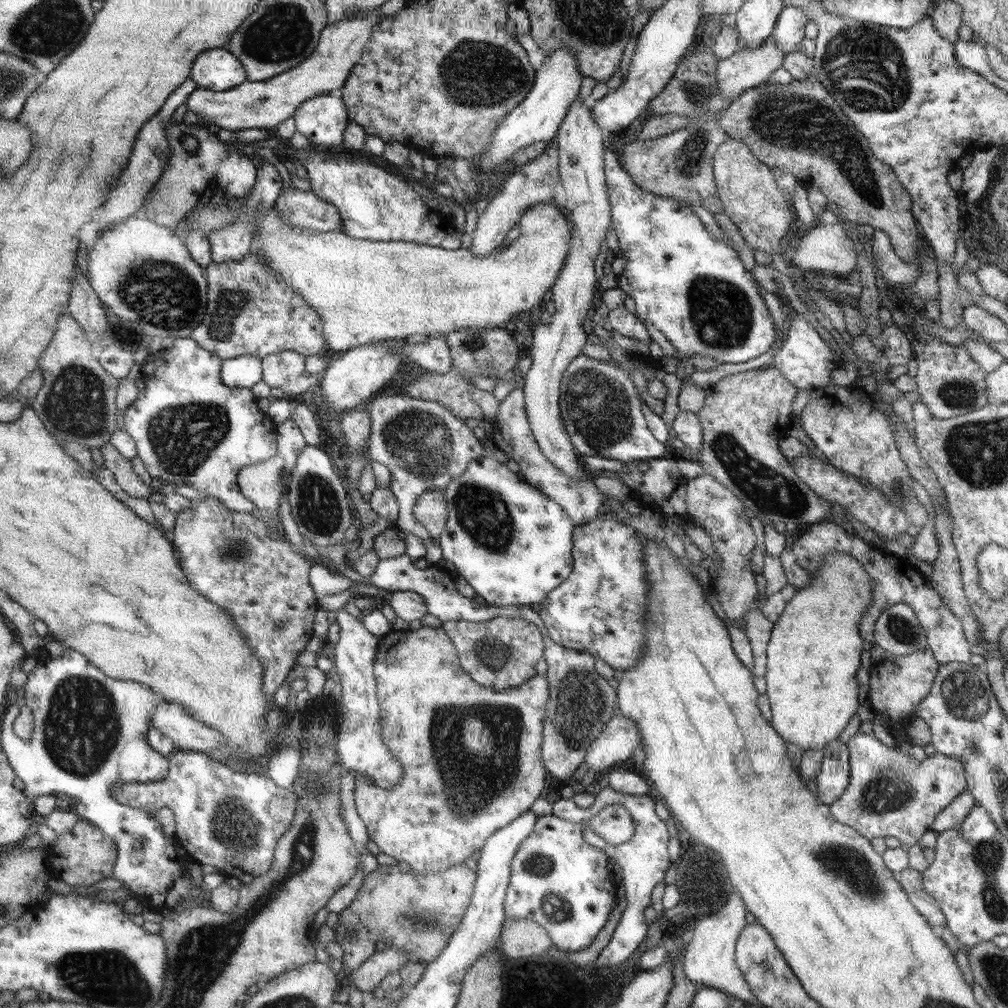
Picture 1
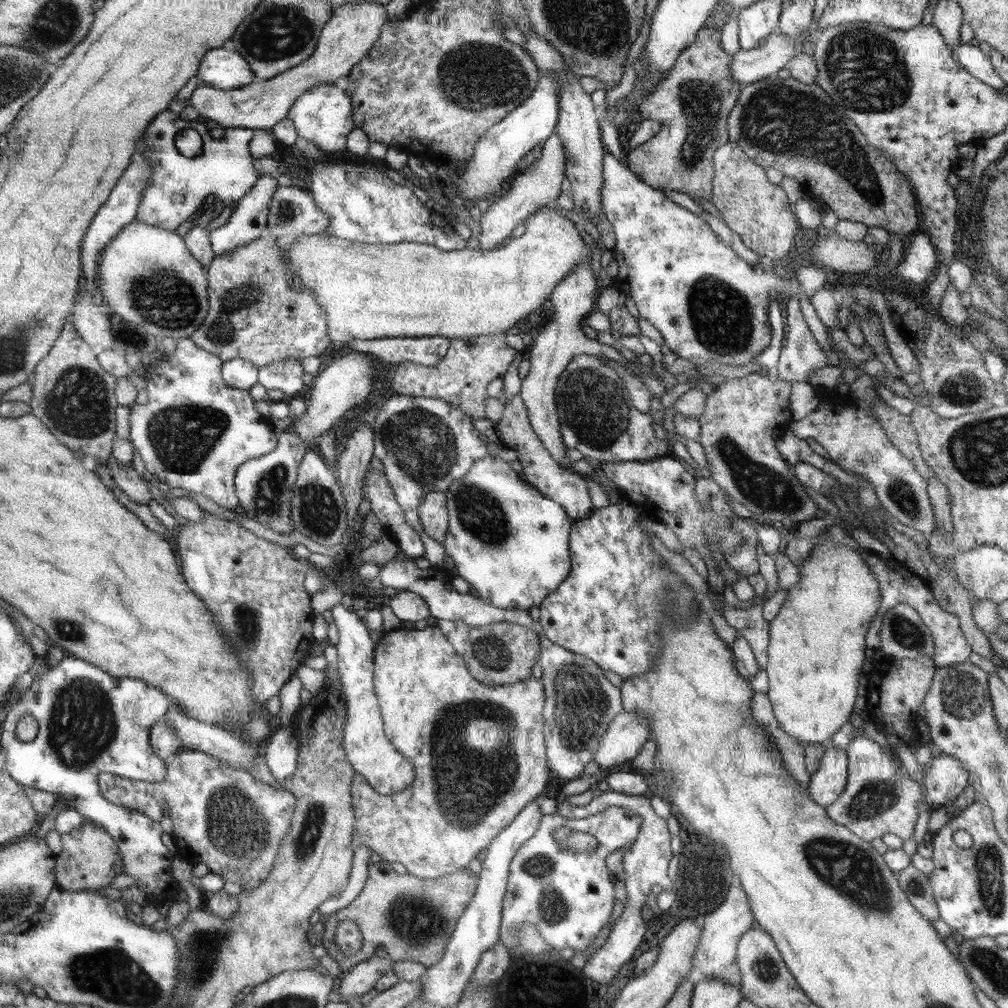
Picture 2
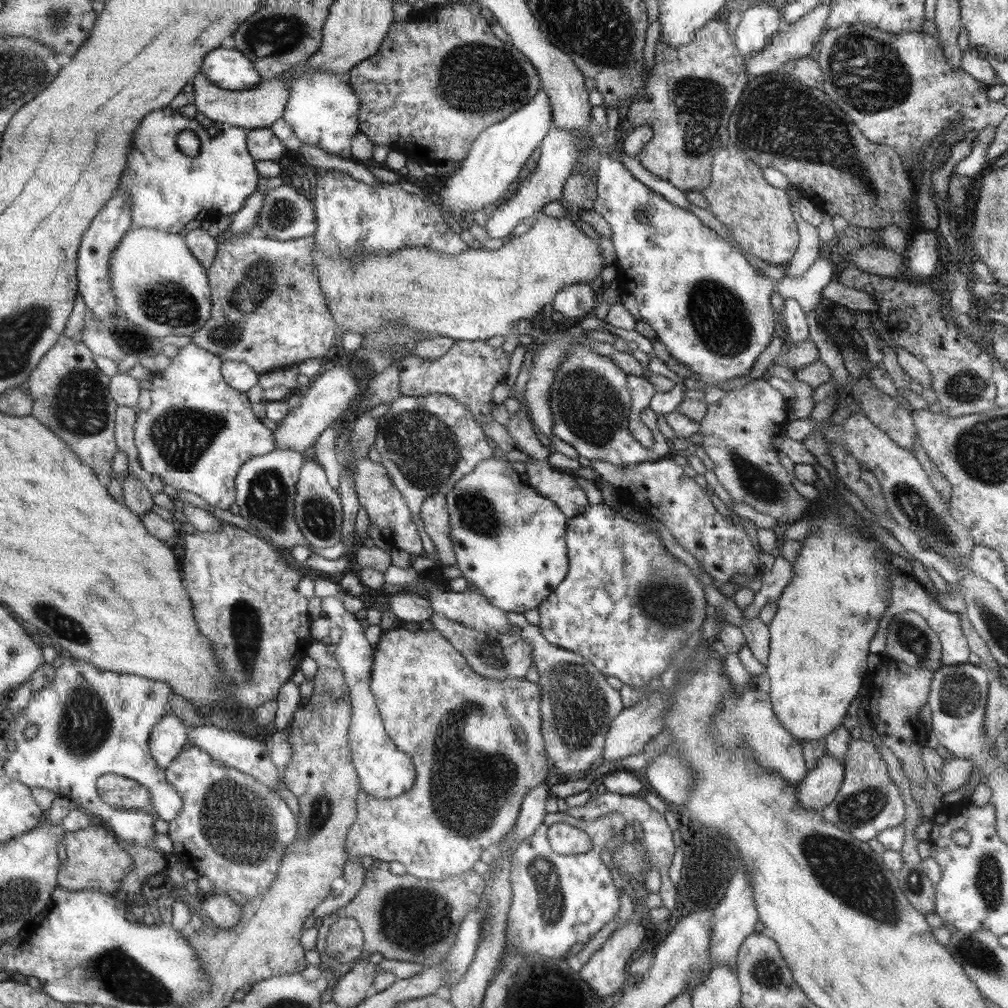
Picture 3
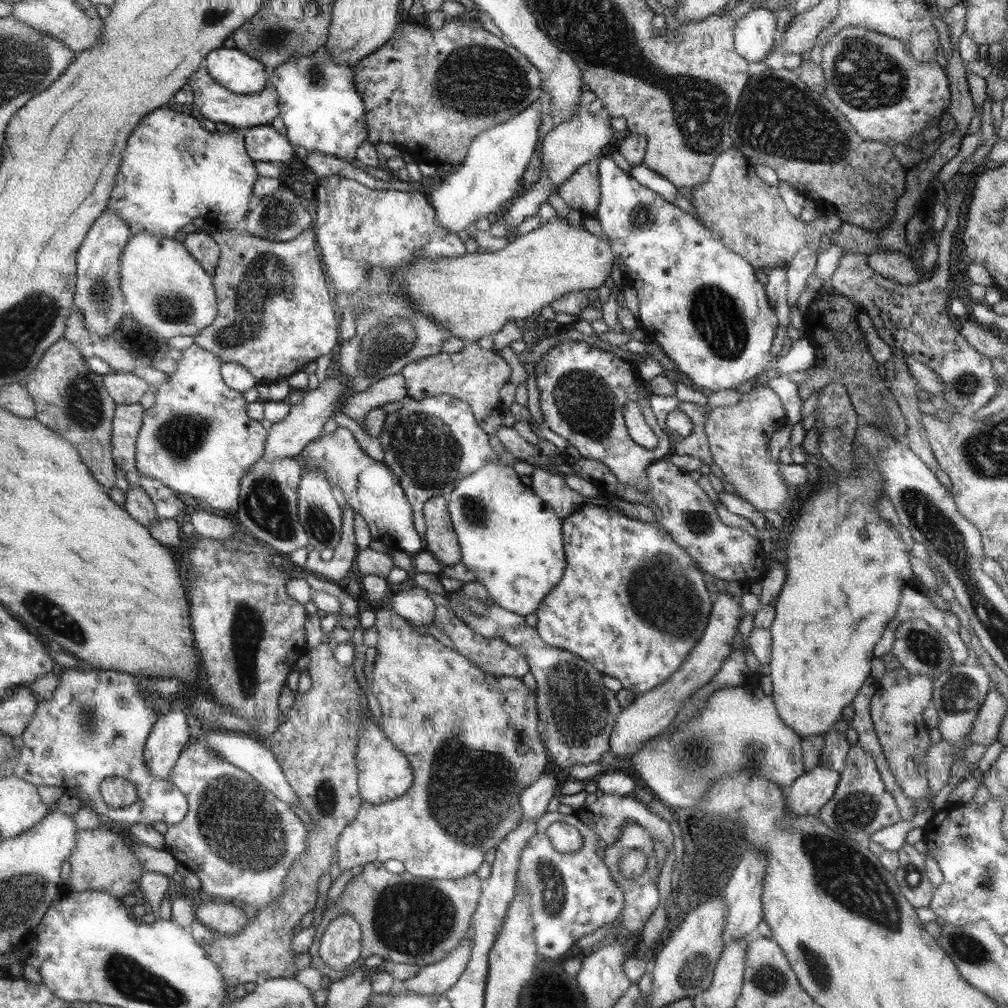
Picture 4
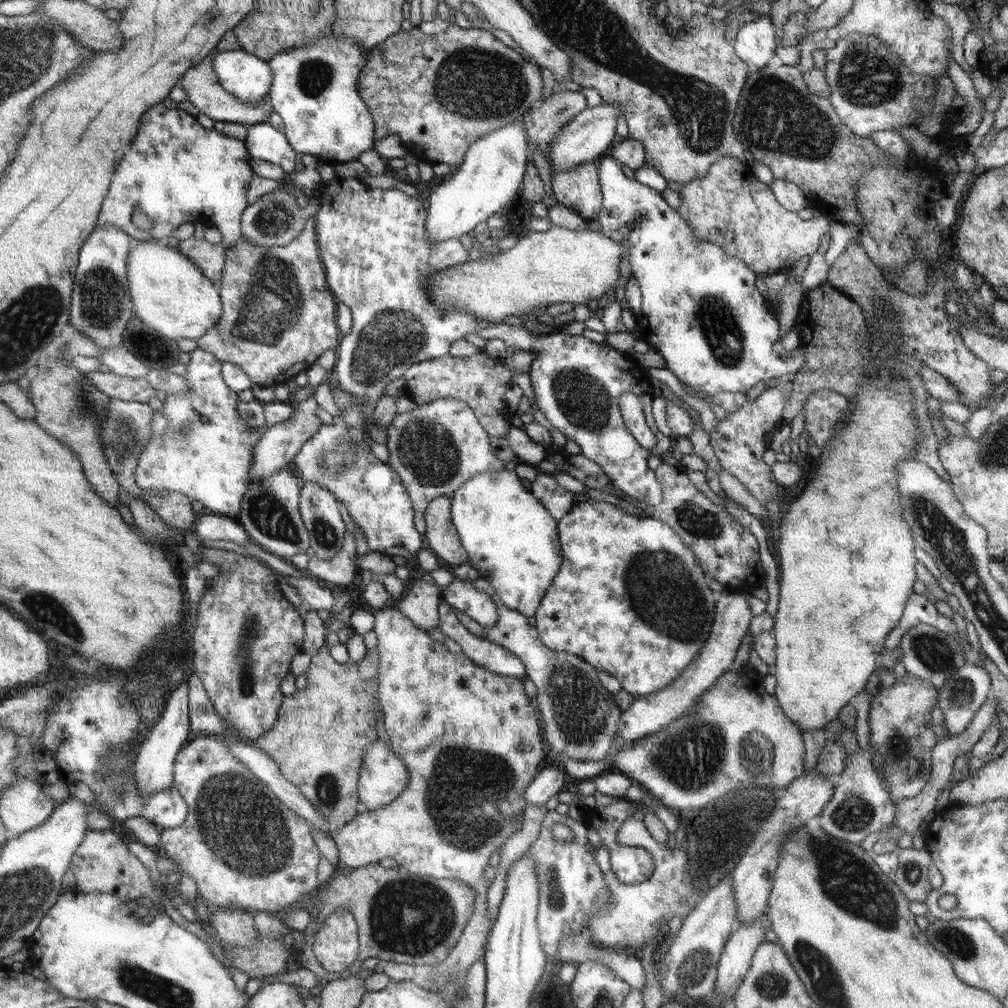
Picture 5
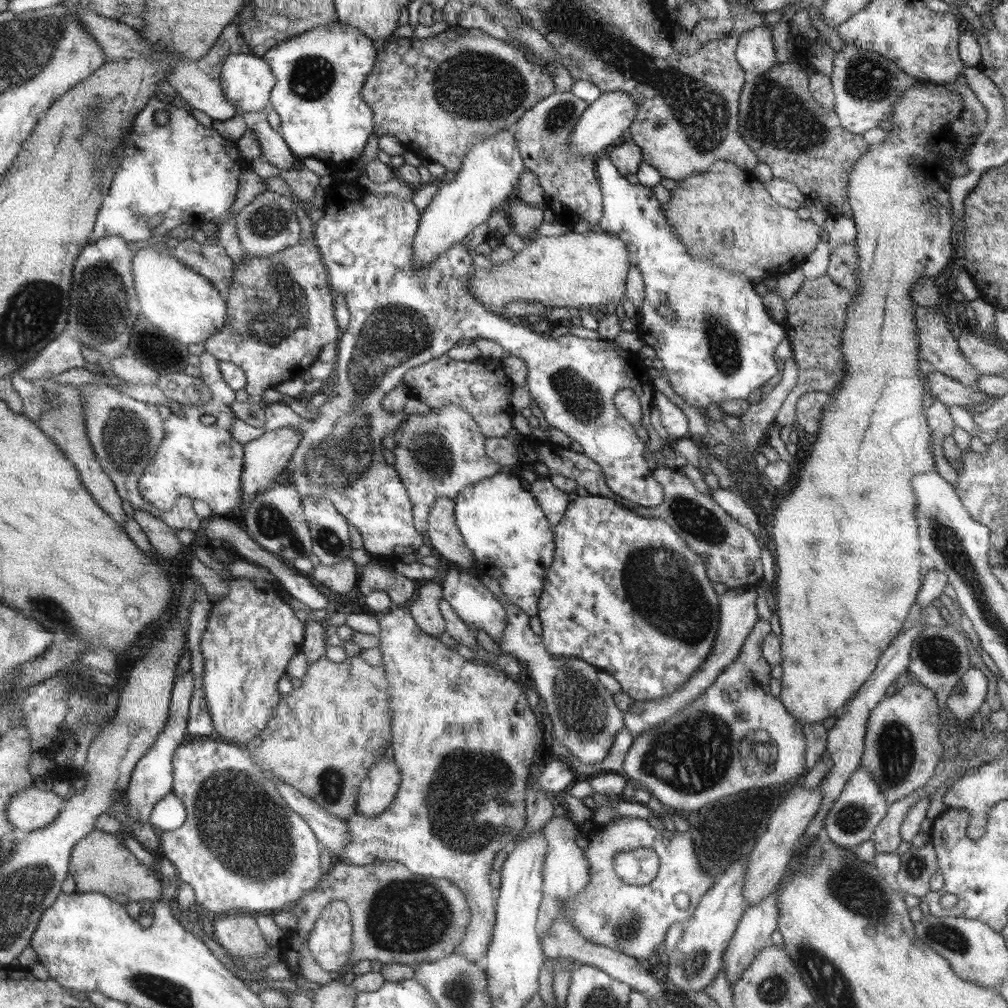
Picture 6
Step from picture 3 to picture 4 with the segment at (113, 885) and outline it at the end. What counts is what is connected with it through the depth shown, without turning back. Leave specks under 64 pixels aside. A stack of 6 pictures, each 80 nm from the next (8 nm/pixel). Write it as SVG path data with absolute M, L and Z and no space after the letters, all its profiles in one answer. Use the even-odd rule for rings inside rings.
M103 826L94 830L79 830L78 847L68 859L71 866L70 891L104 891L121 899L127 894L141 895L140 877L144 871L137 856L130 850L131 845L124 838L111 831L111 826Z

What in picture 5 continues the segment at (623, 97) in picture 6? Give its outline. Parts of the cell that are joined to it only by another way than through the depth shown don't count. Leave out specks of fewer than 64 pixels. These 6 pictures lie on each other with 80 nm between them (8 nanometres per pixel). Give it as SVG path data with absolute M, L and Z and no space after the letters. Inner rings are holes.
M602 103L595 107L587 107L572 123L568 123L559 136L549 144L549 156L552 169L568 170L585 162L597 160L598 156L610 148L612 138L616 136L618 119L622 118L622 110L614 103Z

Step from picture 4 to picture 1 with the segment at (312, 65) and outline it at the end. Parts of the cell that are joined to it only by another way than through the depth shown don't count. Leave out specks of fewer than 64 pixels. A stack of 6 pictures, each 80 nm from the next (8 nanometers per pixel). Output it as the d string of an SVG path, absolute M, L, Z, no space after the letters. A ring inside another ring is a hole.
M330 93L300 103L293 118L300 134L310 138L313 146L325 148L344 143L344 131L351 122L344 98L331 96Z

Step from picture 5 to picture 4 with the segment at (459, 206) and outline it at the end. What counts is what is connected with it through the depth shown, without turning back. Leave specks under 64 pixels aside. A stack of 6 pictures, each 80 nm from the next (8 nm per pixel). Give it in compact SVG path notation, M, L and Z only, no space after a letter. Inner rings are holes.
M529 106L520 115L494 126L471 141L466 160L457 164L446 180L429 194L440 226L452 233L471 229L479 218L500 210L502 212L502 206L514 200L520 180L523 180L523 174L535 155L534 147L542 124L541 114Z

